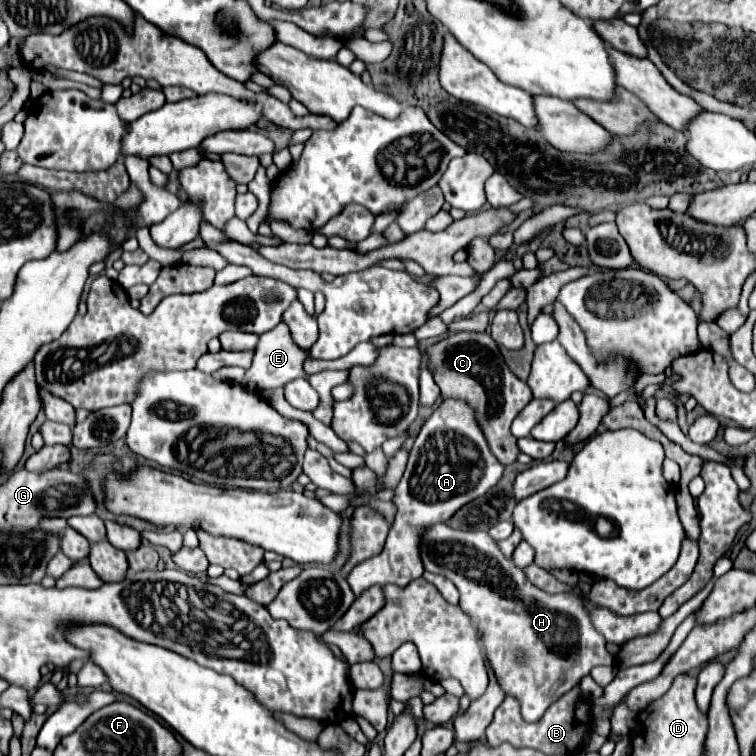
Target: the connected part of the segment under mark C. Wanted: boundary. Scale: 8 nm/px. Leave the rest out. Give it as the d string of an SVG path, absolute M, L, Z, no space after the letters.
M454 332L446 340L430 346L428 356L428 368L432 370L434 380L440 386L444 398L466 400L476 410L476 418L482 426L482 432L488 440L492 454L502 464L516 462L520 450L516 438L510 432L510 426L512 420L520 414L520 410L532 400L532 392L526 382L518 380L510 372L492 336L476 332Z

